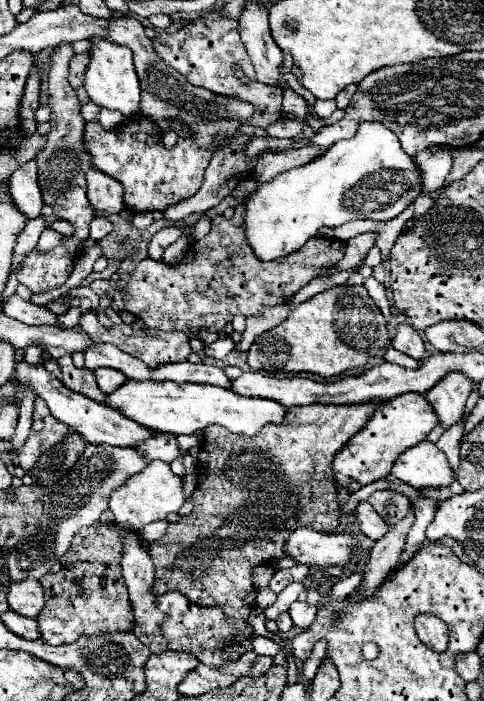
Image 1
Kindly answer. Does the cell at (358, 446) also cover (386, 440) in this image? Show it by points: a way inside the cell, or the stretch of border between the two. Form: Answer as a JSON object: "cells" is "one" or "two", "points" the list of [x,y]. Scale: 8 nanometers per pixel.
{"cells":"one","points":[[371,450]]}

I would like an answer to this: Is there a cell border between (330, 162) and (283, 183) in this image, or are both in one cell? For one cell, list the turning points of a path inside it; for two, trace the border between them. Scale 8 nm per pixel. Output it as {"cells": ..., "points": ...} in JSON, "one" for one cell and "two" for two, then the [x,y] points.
{"cells":"one","points":[[306,178]]}

